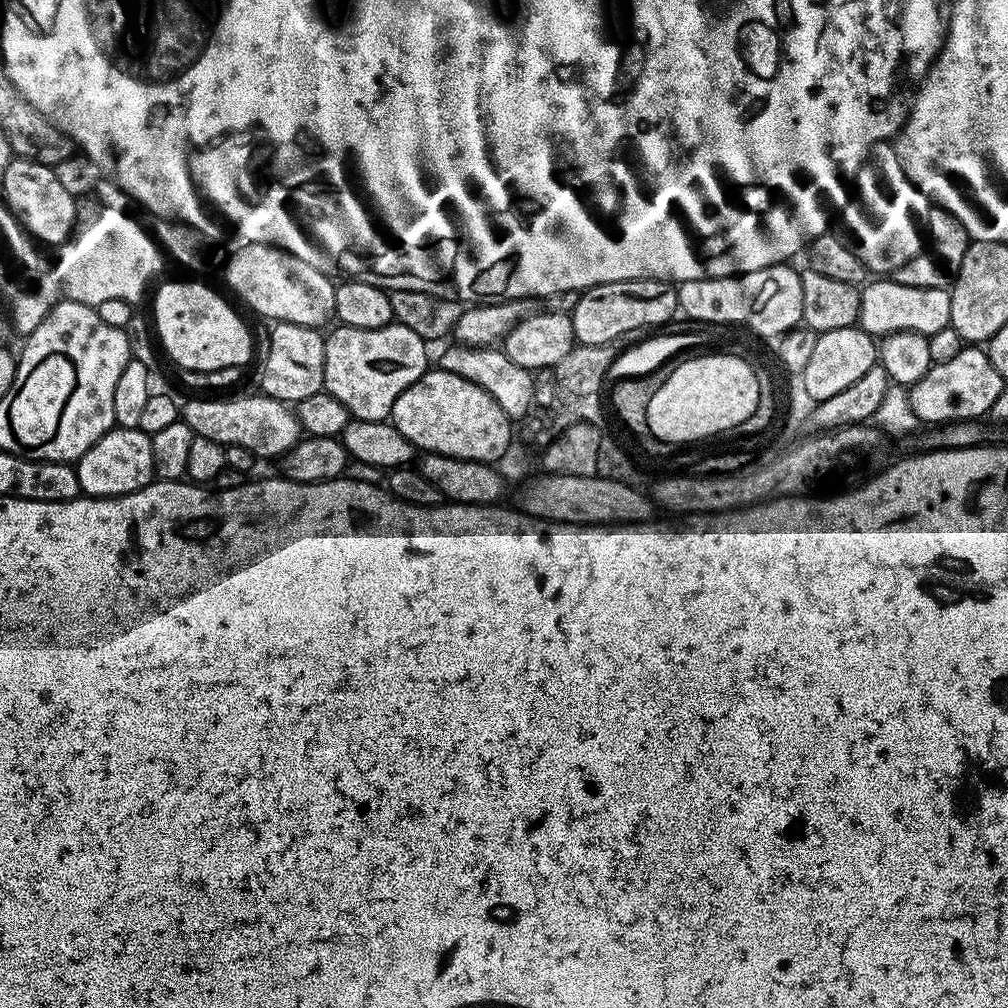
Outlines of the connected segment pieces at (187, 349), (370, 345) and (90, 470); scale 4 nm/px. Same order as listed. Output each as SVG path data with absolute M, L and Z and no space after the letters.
M172 280L162 285L152 300L152 320L156 323L156 336L165 354L176 363L177 369L189 368L199 372L223 368L243 369L244 363L252 356L252 336L243 318L214 289L204 284L195 284L192 280Z
M395 322L374 330L336 326L332 333L324 336L323 391L336 398L346 408L349 417L357 420L388 420L396 399L429 371L428 348L429 345L418 338L414 330L406 330L406 326Z
M113 426L90 445L74 464L80 491L88 498L115 498L153 483L152 437L139 428Z

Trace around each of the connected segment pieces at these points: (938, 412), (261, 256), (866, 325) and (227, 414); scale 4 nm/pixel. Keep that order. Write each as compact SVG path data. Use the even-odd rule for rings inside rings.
M964 346L958 354L954 354L954 358L927 368L924 375L907 389L907 396L918 420L925 425L935 426L949 424L951 420L987 417L994 406L994 398L998 398L1005 386L1005 377L994 370L983 347Z
M245 244L239 245L240 249L228 260L228 284L257 312L265 316L268 322L279 322L282 324L297 324L307 328L319 329L334 316L334 294L336 284L333 277L325 272L319 272L310 262L302 262L294 254L284 251L283 248L276 248L272 244Z
M876 278L859 289L860 312L858 327L861 332L873 338L887 336L890 332L917 332L930 337L938 330L949 327L950 298L948 288L923 288L922 286L902 286L895 278Z
M263 394L255 395L232 396L229 400L188 400L182 404L182 419L191 426L195 435L205 436L222 445L246 446L246 450L250 450L256 458L276 455L279 457L301 439L302 429L287 403L273 400L272 397Z

